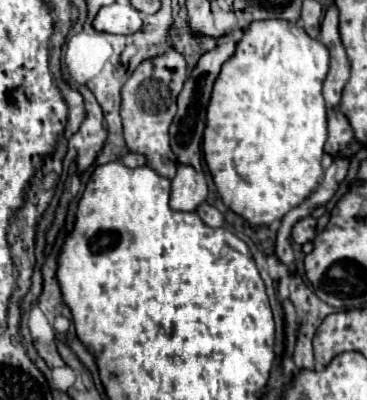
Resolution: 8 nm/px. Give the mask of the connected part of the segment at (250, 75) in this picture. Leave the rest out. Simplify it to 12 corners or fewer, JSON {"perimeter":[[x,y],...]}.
{"perimeter":[[252,22],[224,62],[204,160],[250,224],[318,188],[328,48]]}

